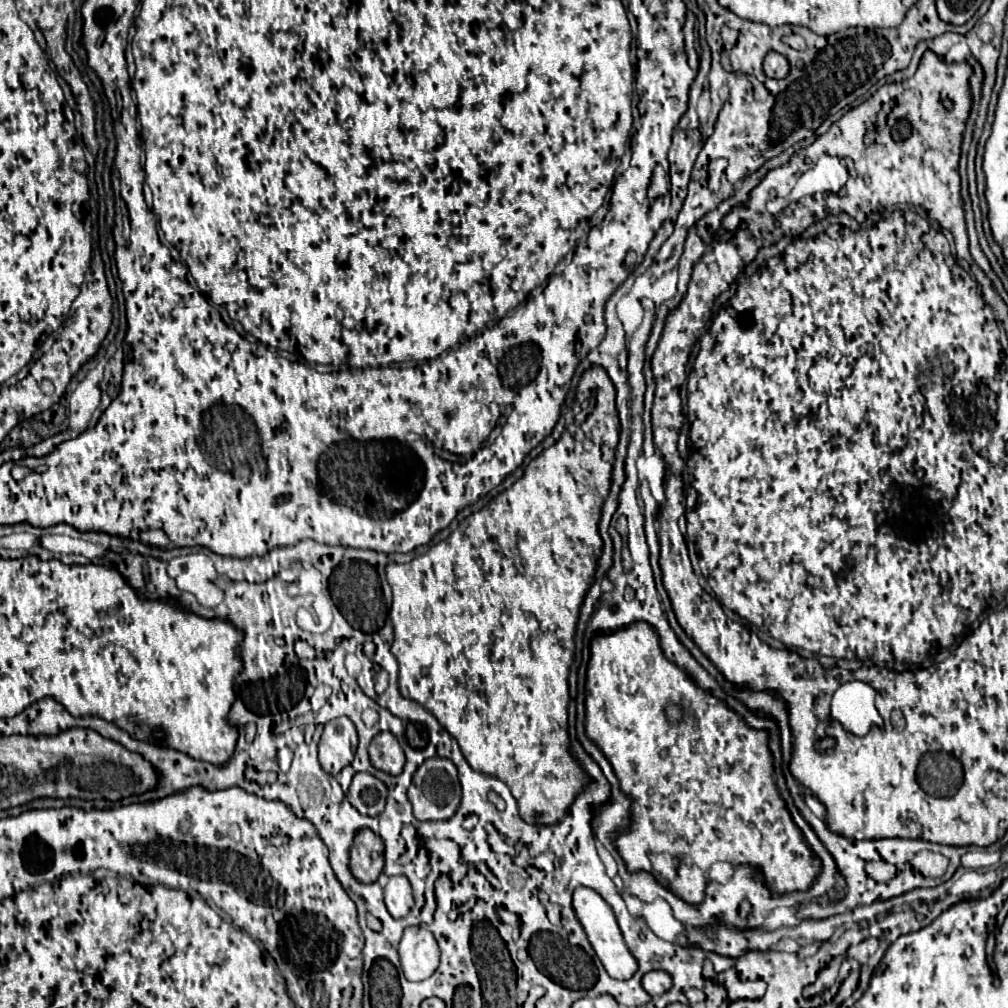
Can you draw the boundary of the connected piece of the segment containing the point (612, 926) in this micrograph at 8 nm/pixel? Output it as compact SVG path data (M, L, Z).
M578 887L574 891L574 909L576 909L576 915L582 923L594 951L596 951L596 955L600 957L604 969L608 971L608 975L612 979L630 979L638 969L638 963L636 963L636 957L626 947L626 943L622 939L622 933L618 929L618 923L614 919L614 913L608 907L608 903L596 891L592 891L588 887Z

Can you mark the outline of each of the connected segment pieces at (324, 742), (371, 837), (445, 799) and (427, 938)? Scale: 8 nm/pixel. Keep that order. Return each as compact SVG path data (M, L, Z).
M348 717L328 721L318 743L318 761L322 769L330 775L338 775L354 759L356 745L356 727Z
M370 829L356 833L350 849L350 871L360 883L374 883L384 869L384 843Z
M426 759L414 773L408 789L408 799L414 807L414 815L448 815L452 817L460 805L460 781L458 771L450 759Z
M422 925L404 929L398 945L398 955L400 955L404 977L408 981L428 979L440 963L438 943L434 935Z

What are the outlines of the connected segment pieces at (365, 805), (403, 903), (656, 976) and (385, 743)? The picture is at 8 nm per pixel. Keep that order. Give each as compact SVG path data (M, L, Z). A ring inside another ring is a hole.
M356 773L346 791L350 805L358 813L368 815L368 817L376 817L384 811L386 795L388 795L386 785L370 773Z
M404 875L390 877L384 887L384 903L392 917L404 917L414 905L410 881Z
M650 971L644 975L642 985L652 997L660 997L672 987L672 977L666 971Z
M390 731L378 733L368 747L370 763L390 775L400 775L404 769L404 751Z

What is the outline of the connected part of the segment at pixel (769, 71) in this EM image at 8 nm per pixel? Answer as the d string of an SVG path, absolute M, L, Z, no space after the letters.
M768 51L764 57L764 73L772 79L784 79L790 71L788 59L776 51Z

